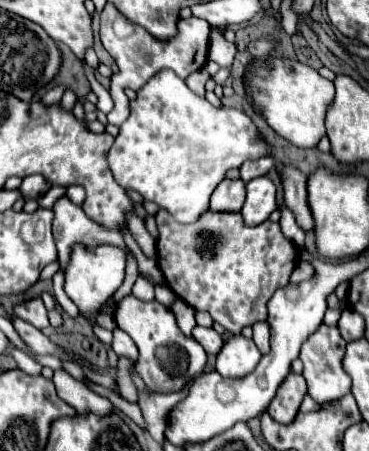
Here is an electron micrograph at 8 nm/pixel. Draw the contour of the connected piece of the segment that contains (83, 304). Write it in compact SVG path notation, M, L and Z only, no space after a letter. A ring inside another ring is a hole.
M75 244L73 250L71 250L69 264L63 270L63 274L65 274L65 284L63 284L65 294L77 304L79 314L93 324L95 336L101 342L105 342L105 344L111 344L111 338L113 336L111 336L109 330L105 330L105 328L101 328L97 324L97 316L101 314L101 308L109 300L109 296L123 284L125 264L127 264L127 254L121 248L117 248L117 246L99 244L95 248L85 248L81 244Z

